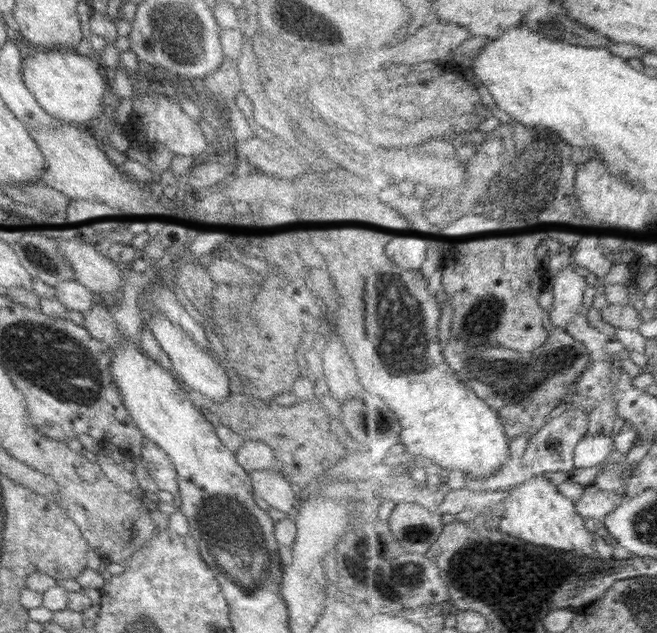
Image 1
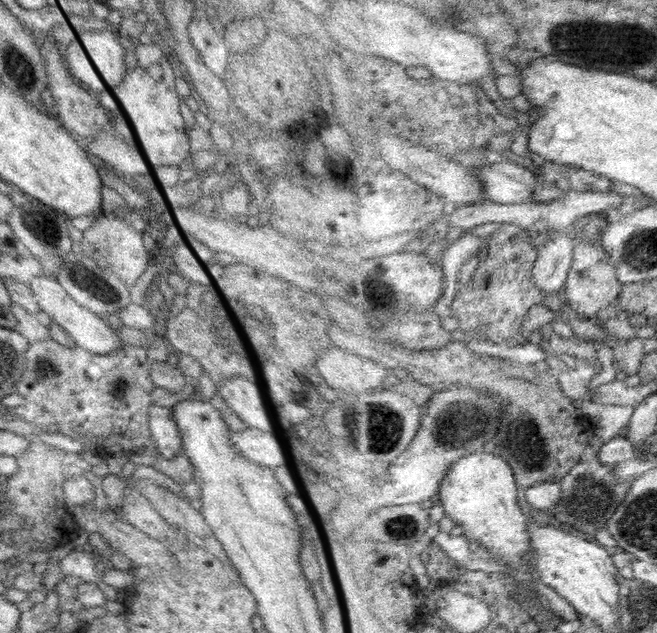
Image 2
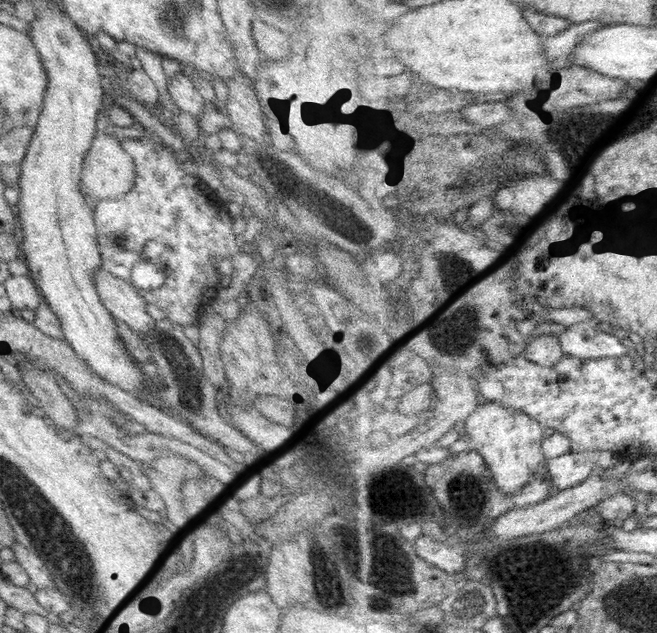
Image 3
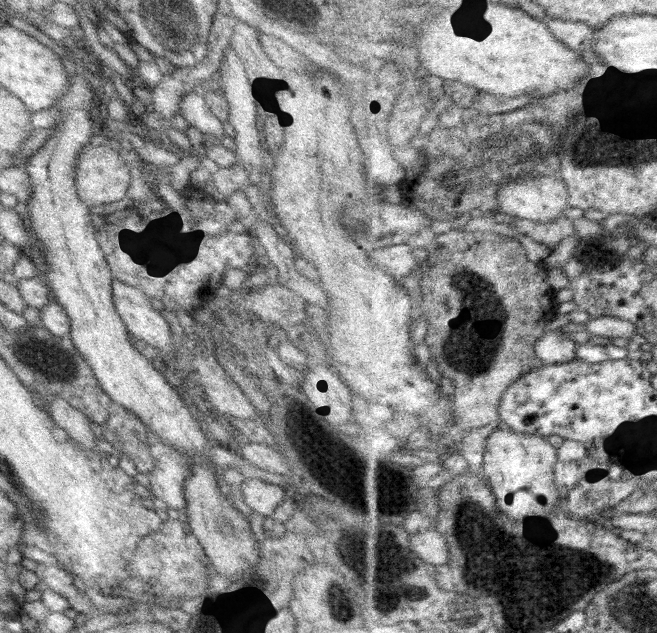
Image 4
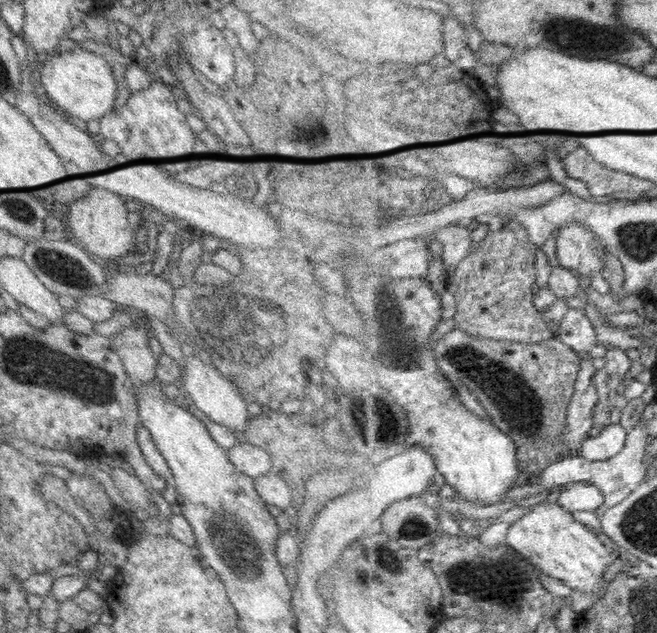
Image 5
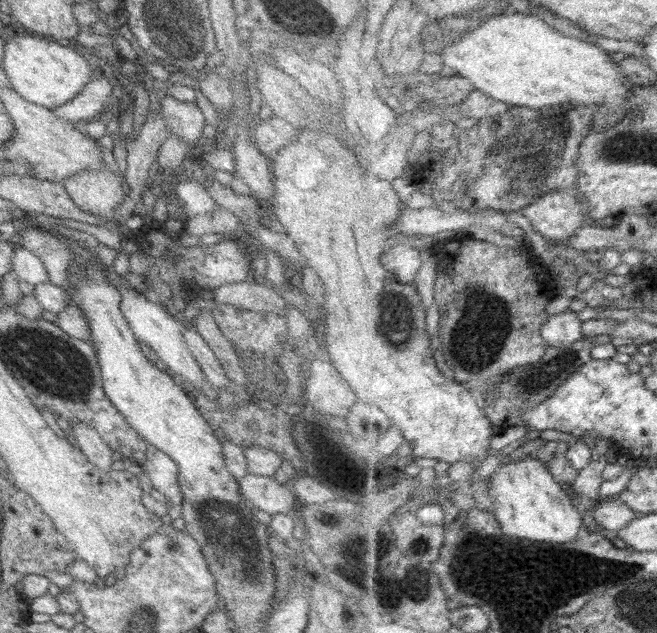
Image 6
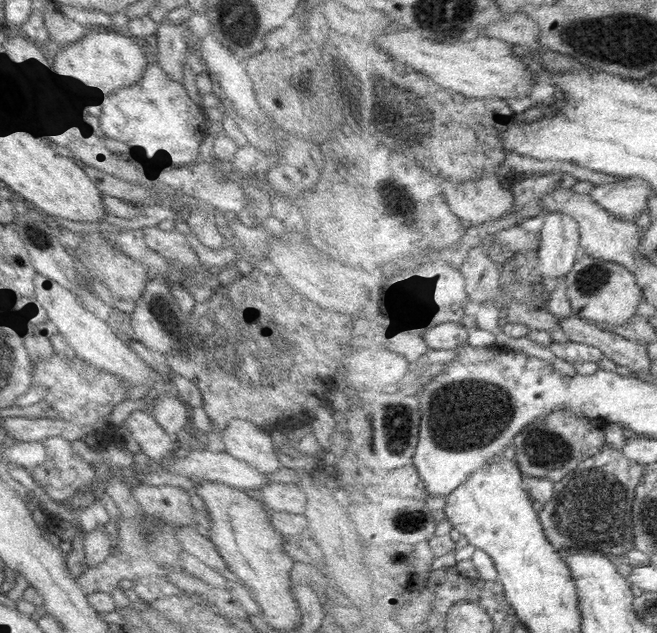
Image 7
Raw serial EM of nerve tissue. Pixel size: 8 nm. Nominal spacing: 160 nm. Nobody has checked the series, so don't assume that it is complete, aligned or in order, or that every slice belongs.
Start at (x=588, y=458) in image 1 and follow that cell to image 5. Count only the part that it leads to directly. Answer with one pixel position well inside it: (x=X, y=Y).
(x=613, y=441)

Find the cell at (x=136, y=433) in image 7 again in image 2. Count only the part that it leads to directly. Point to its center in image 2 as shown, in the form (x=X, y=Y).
(x=163, y=430)

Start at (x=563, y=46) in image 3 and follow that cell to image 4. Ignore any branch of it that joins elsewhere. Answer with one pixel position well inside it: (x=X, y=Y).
(x=579, y=36)

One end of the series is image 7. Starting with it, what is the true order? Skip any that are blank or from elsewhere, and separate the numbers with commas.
7, 2, 5, 1, 6, 4, 3

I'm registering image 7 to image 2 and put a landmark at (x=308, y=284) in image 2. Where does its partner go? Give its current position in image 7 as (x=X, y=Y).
(x=325, y=288)

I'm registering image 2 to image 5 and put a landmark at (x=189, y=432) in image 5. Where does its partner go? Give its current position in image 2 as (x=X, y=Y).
(x=206, y=419)

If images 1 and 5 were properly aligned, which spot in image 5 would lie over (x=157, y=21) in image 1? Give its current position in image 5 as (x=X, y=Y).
(x=158, y=25)

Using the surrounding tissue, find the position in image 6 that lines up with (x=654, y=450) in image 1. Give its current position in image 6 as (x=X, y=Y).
(x=654, y=454)

